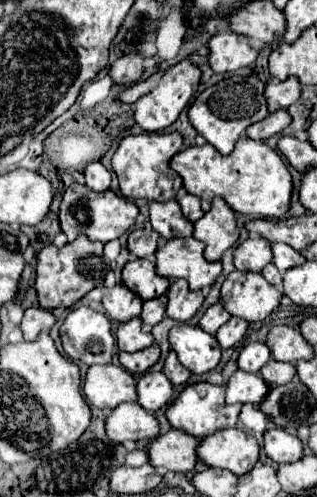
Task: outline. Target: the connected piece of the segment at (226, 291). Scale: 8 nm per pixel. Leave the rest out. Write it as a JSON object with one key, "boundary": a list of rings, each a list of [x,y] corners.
{"boundary":[[[230,272],[220,290],[220,304],[236,318],[260,322],[280,304],[282,294],[256,272]]]}

